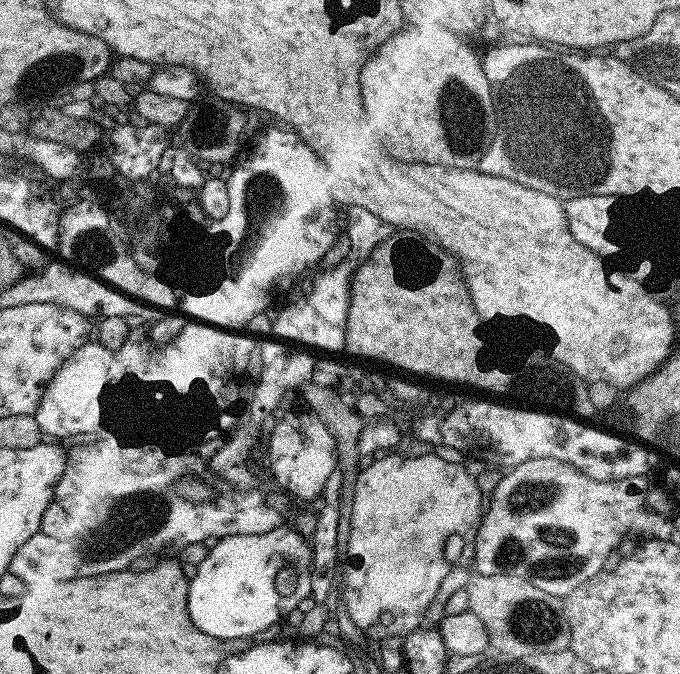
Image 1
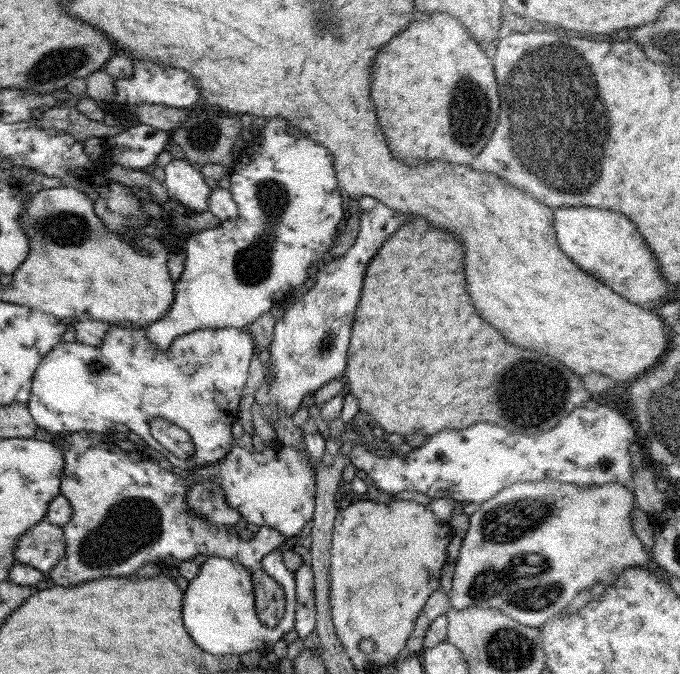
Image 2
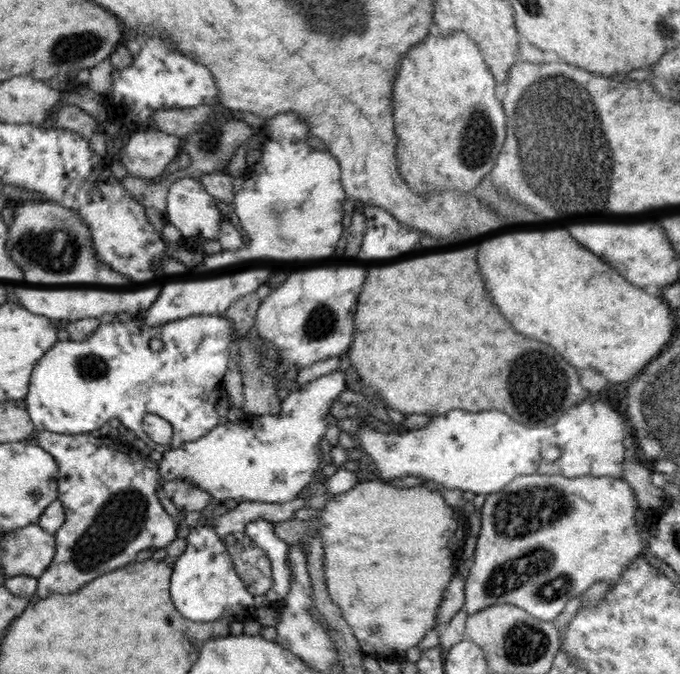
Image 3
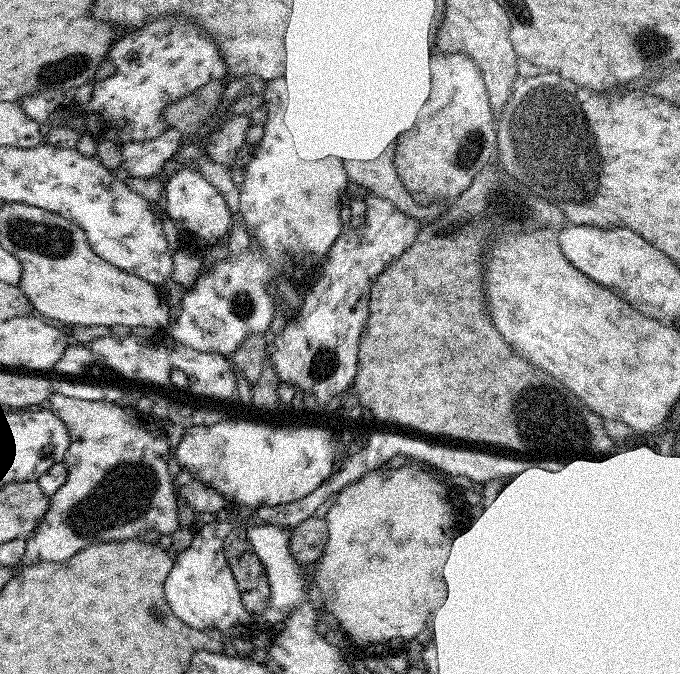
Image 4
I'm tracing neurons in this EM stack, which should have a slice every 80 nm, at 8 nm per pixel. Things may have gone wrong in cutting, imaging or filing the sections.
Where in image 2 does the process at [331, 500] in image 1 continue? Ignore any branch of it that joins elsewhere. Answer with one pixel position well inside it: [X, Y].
[305, 622]

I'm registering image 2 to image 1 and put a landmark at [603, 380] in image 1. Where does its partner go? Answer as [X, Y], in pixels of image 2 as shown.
[594, 368]

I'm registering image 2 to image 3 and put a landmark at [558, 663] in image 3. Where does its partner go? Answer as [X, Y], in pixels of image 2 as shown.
[550, 672]

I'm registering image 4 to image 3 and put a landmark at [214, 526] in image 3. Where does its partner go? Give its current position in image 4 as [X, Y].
[222, 528]

